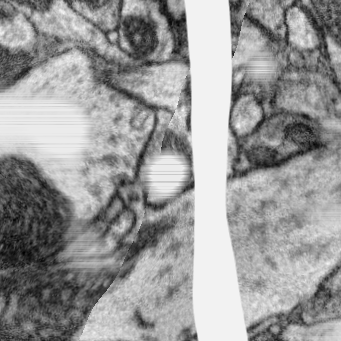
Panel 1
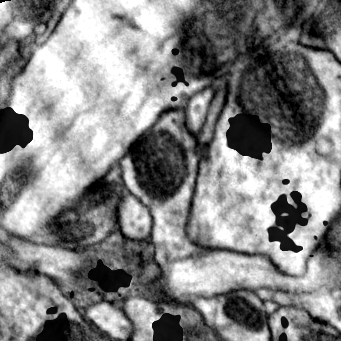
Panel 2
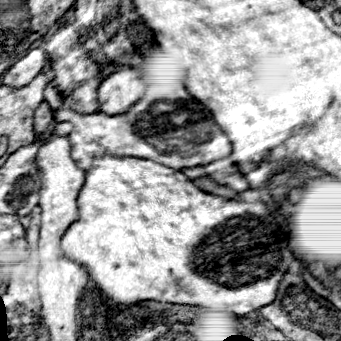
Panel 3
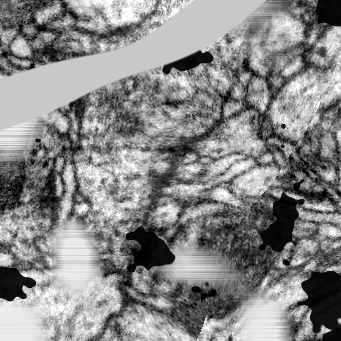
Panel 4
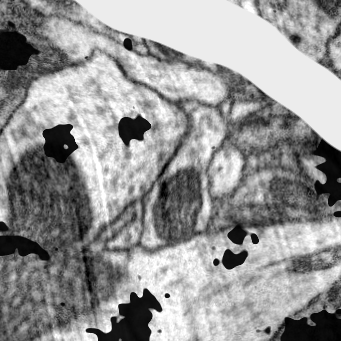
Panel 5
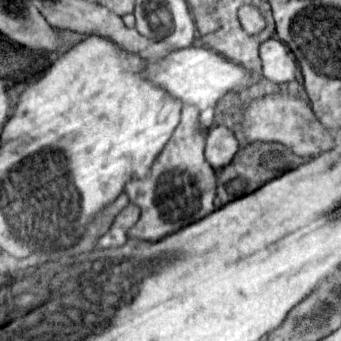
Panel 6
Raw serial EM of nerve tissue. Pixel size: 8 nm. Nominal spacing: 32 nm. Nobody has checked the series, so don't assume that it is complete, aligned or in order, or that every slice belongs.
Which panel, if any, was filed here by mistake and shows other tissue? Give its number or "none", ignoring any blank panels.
4

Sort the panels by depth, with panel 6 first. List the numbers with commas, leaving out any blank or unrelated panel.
6, 1, 2, 5, 3

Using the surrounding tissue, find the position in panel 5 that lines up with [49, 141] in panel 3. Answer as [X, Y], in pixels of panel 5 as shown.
[216, 85]

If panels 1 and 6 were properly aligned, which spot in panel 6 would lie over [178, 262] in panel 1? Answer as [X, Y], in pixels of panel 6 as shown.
[188, 292]

